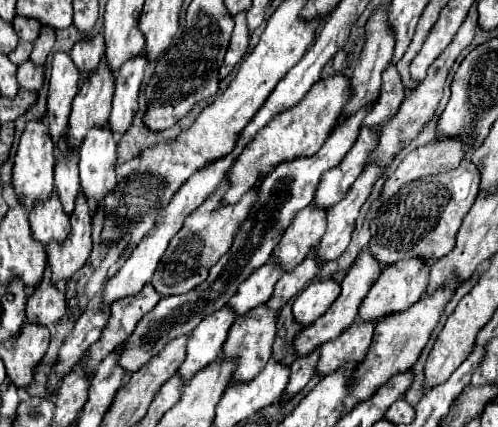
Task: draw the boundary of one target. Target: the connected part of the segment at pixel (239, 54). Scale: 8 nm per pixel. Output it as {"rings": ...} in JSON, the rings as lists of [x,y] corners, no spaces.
{"rings":[[[245,11],[237,13],[233,19],[235,19],[235,29],[233,29],[233,35],[231,35],[231,43],[229,43],[225,61],[223,61],[221,69],[219,69],[219,77],[221,79],[227,77],[235,69],[235,65],[245,57],[247,47],[249,47],[249,39],[251,39],[247,21],[245,21]]]}

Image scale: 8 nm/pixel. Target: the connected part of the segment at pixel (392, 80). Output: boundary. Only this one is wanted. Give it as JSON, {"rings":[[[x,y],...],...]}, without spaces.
{"rings":[[[389,65],[383,71],[383,85],[381,85],[379,99],[377,99],[375,107],[369,111],[369,115],[365,117],[365,125],[377,127],[383,119],[397,113],[403,99],[405,99],[405,87],[403,87],[401,75],[397,73],[395,65]]]}

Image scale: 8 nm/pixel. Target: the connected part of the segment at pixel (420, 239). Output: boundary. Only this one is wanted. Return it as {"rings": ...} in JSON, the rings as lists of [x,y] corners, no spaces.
{"rings":[[[463,159],[457,169],[405,185],[397,195],[385,201],[379,213],[371,219],[371,253],[381,265],[391,265],[411,257],[423,257],[431,261],[447,255],[455,245],[455,237],[465,213],[469,213],[479,193],[479,181],[481,175],[477,173],[477,165],[473,165],[469,159]]]}

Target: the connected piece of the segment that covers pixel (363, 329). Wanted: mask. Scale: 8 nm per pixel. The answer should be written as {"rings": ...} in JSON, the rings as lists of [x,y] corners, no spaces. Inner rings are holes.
{"rings":[[[357,321],[349,329],[345,329],[337,339],[321,345],[321,359],[317,363],[317,371],[321,375],[327,375],[339,369],[343,361],[363,361],[373,339],[373,329],[375,321]]]}

